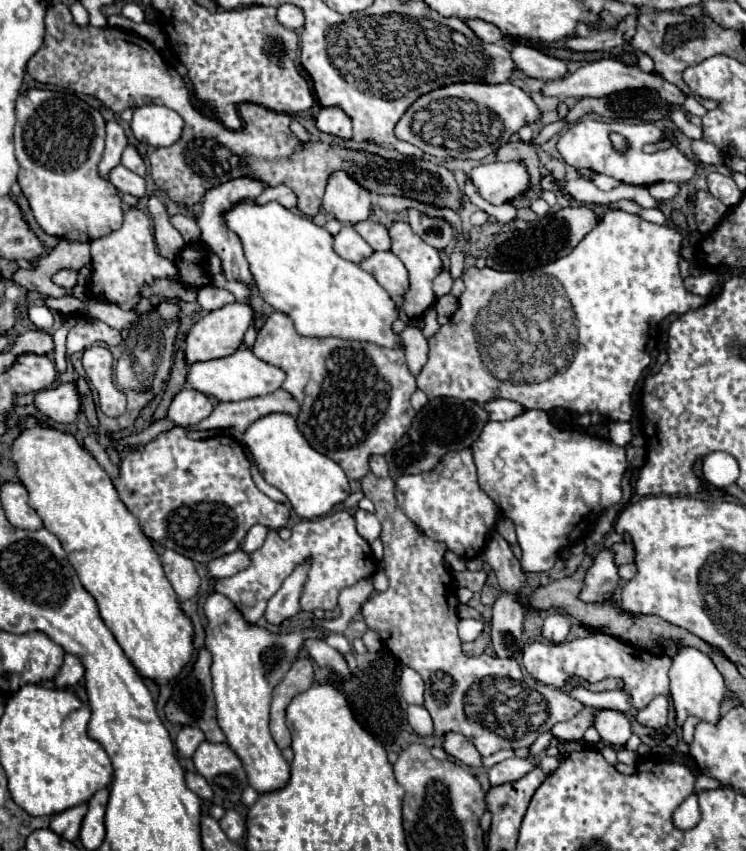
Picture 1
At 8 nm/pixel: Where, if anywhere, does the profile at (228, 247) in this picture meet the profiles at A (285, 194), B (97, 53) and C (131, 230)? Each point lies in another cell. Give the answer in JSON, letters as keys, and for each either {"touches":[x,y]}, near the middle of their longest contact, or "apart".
{"A":{"touches":[260,194]},"B":{"touches":[235,179]},"C":"apart"}

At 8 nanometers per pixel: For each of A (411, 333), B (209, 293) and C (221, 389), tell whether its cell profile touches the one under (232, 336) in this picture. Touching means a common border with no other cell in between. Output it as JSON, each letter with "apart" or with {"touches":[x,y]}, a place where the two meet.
{"A":"apart","B":{"touches":[220,306]},"C":{"touches":[216,358]}}

